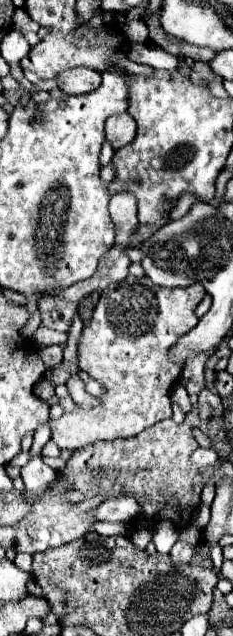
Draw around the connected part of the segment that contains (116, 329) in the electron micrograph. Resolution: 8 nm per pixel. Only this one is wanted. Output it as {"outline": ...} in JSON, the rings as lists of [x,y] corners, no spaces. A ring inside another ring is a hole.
{"outline":[[[128,275],[124,281],[118,281],[106,287],[100,295],[100,301],[94,309],[94,317],[90,325],[84,327],[80,343],[78,343],[78,361],[80,369],[86,371],[90,377],[102,383],[106,393],[100,397],[100,405],[94,409],[76,409],[74,413],[64,413],[60,419],[50,421],[52,439],[60,449],[80,449],[92,445],[96,441],[108,441],[116,437],[134,437],[146,427],[152,427],[156,421],[172,417],[172,401],[168,389],[180,377],[182,369],[168,361],[170,347],[188,333],[196,323],[196,307],[202,301],[206,291],[202,285],[190,287],[160,287],[150,281],[150,277],[134,277]]]}

